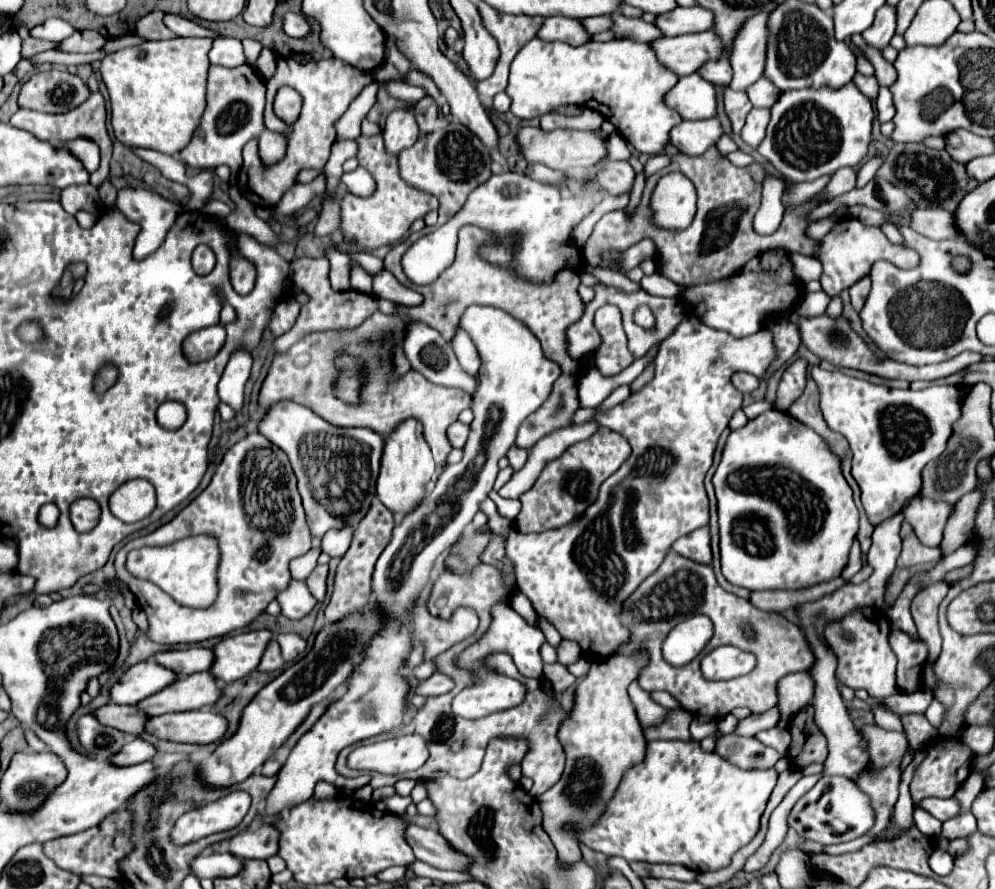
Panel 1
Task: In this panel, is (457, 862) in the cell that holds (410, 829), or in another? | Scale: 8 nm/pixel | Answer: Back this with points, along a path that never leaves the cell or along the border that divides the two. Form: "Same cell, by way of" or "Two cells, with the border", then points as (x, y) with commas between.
Same cell, by way of (433, 845)

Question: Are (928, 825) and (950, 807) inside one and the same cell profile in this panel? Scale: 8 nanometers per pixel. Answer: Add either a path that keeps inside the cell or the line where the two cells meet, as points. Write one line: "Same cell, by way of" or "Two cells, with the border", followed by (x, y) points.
Two cells, with the border (916, 805), (922, 811), (929, 812), (931, 816), (934, 816), (943, 823)

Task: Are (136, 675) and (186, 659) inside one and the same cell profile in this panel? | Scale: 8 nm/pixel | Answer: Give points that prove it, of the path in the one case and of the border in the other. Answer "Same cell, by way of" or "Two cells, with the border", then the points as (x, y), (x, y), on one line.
Two cells, with the border (153, 660), (157, 664), (160, 664), (163, 668), (171, 669), (178, 677)

